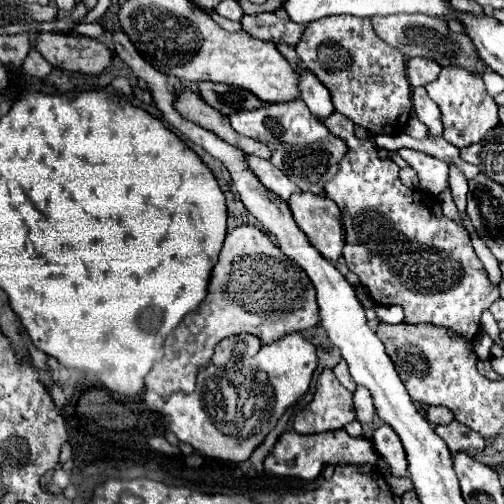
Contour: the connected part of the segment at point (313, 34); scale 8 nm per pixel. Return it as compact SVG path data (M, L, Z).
M326 16L324 20L316 20L306 26L306 32L300 44L296 46L296 54L308 66L308 70L328 88L336 112L348 116L352 122L356 122L372 134L396 136L404 132L412 112L412 86L408 84L404 56L400 54L400 50L384 44L376 36L370 18Z

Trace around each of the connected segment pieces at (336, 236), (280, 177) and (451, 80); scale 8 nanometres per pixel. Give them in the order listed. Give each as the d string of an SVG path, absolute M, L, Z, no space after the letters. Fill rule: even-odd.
M310 192L296 194L288 200L296 224L308 236L312 246L330 262L342 256L344 226L340 208L328 196L316 196Z
M250 156L248 158L248 164L250 168L256 172L258 180L270 188L270 192L278 194L280 198L288 200L292 194L296 192L302 192L296 184L292 184L288 180L288 176L284 176L284 172L280 172L270 160L264 160L264 158L258 158L258 156Z
M456 66L442 68L438 78L426 84L426 90L428 96L442 110L444 138L452 142L456 148L466 148L468 144L482 140L482 136L498 124L498 104L494 102L492 96L488 96L482 78L474 76L474 72L466 68L456 68Z

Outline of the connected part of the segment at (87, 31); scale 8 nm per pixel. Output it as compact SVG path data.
M79 24L73 29L73 32L90 36L90 38L102 38L104 36L104 28L100 24Z

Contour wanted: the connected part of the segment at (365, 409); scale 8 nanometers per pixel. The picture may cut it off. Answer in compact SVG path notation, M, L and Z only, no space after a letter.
M356 388L356 392L354 392L354 410L356 410L356 420L358 422L372 422L376 410L374 410L372 396L370 396L368 390Z

